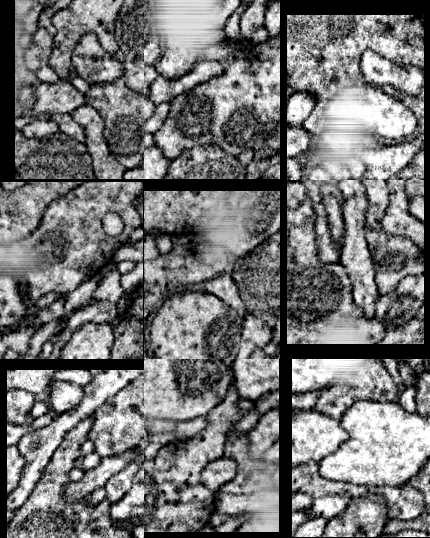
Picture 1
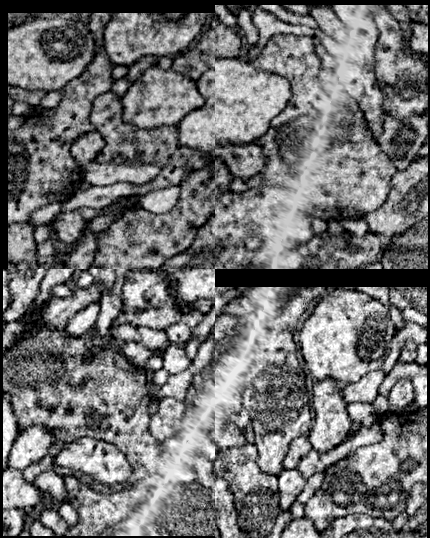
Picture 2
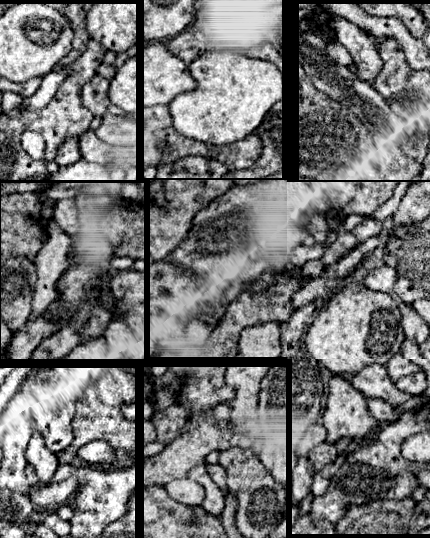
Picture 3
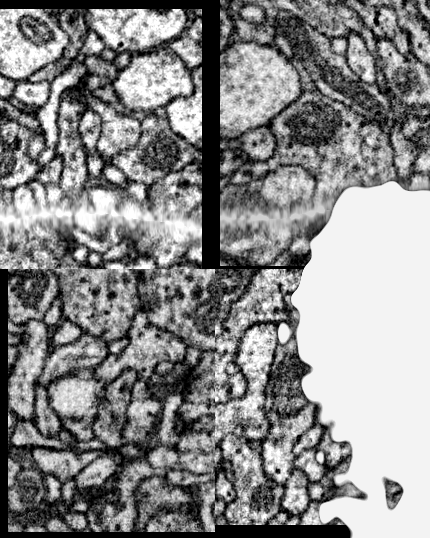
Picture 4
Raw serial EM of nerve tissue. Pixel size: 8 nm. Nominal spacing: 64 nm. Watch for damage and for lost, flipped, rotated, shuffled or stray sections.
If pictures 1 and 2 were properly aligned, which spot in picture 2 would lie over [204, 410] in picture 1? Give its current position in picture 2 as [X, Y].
[72, 79]

